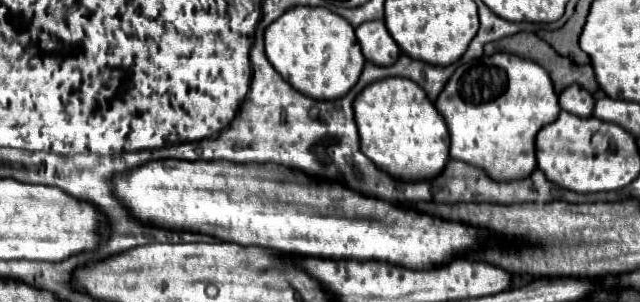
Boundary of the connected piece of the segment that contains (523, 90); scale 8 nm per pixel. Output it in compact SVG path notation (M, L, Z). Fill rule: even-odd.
M494 53L492 57L460 65L436 99L436 109L444 115L450 131L450 157L484 169L496 181L522 179L536 169L536 133L560 115L558 95L550 75L538 63L510 53Z

